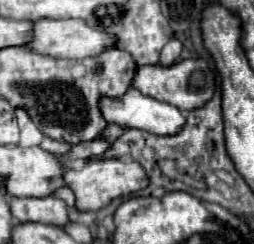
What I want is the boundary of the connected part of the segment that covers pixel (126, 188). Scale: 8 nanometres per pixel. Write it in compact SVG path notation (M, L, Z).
M90 158L84 164L84 168L80 168L80 170L66 168L66 170L68 170L68 174L64 174L64 182L68 182L68 188L76 196L76 208L82 210L82 212L100 210L100 208L108 206L114 198L134 194L134 192L138 192L138 190L142 190L142 188L148 186L146 172L142 170L142 166L138 162L132 162L132 160Z

